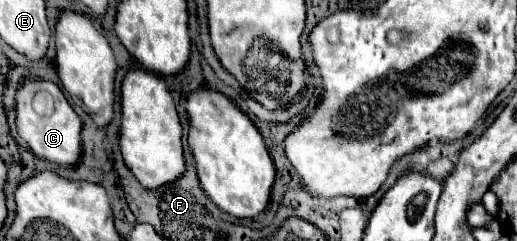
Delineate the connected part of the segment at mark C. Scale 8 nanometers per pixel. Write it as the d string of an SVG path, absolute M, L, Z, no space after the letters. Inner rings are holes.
M28 79L16 91L16 127L38 159L48 159L56 165L74 165L80 159L80 117L64 97L58 85L42 79Z

